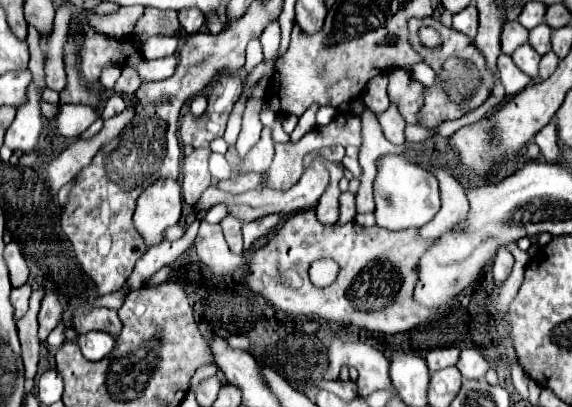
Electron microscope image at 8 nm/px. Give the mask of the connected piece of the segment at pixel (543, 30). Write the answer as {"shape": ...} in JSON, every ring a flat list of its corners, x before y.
{"shape":[[540,24,540,26,536,26,536,28,530,30,530,46,540,56,544,56,546,52,550,52,550,34,552,34,552,30,546,24]]}

